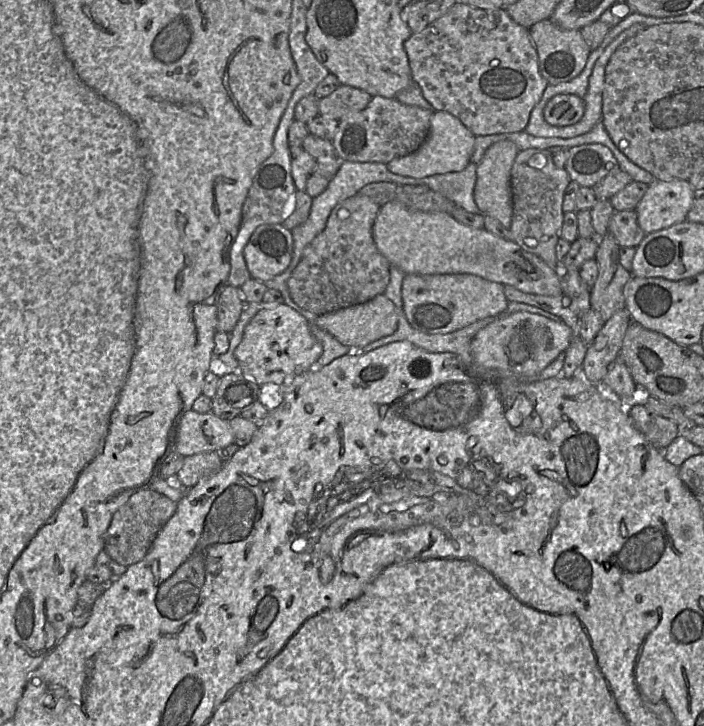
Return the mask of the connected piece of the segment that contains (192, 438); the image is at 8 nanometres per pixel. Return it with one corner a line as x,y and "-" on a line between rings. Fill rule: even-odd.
193,409
180,418
174,443
174,451
180,456
216,451
234,443
229,421
214,414
198,413

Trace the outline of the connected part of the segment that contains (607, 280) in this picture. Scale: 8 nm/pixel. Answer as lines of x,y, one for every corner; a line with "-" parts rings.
609,232
598,239
595,255
598,276
590,289
590,304
591,309
599,313
604,322
626,308
623,289
633,276
620,263
619,248

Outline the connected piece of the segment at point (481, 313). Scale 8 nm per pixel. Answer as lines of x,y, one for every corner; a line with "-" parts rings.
405,274
401,293
407,321
414,329
427,334
446,334
459,330
475,321
504,312
509,303
504,294
504,285
473,274

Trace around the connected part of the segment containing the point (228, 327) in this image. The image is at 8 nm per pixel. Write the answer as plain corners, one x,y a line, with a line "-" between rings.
225,285
217,300
217,331
231,333
242,313
245,301
241,289

